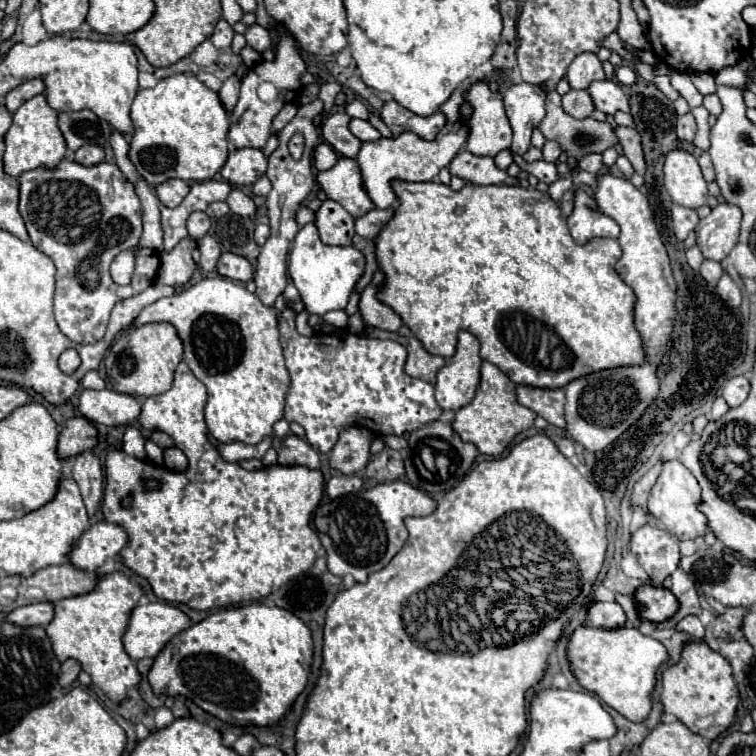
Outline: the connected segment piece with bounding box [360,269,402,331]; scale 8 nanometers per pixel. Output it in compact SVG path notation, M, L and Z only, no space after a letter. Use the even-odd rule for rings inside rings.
M378 269L370 281L370 285L362 291L360 297L360 313L366 321L366 325L372 327L380 327L386 331L398 331L402 327L402 317L386 303L382 303L376 293L378 293L378 285L384 281L384 273Z

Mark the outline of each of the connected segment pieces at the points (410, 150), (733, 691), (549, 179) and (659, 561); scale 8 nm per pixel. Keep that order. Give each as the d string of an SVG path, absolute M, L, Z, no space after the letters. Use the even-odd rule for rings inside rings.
M448 123L434 141L424 141L416 133L402 133L394 139L378 139L378 141L366 141L360 147L358 153L358 167L362 175L362 185L376 205L376 209L388 209L396 193L392 189L392 181L432 181L442 167L446 167L456 153L462 149L462 145L468 139L468 129L464 123Z
M686 643L680 663L668 667L662 675L662 703L664 713L680 719L692 733L710 741L720 737L734 723L738 707L738 689L730 663L706 643Z
M543 159L538 160L534 163L526 163L526 161L518 161L520 169L522 171L528 171L530 175L535 176L539 181L545 183L554 183L558 179L558 171L556 171L556 163L544 161Z
M644 525L632 535L630 551L638 557L638 563L654 585L662 585L662 581L676 571L680 561L678 541L654 525Z

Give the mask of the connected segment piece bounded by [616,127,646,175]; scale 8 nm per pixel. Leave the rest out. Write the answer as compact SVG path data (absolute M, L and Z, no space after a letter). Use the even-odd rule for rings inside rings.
M618 127L618 129L616 129L616 137L620 139L620 145L622 145L628 161L632 163L634 171L636 171L638 175L644 175L644 171L646 171L646 161L644 161L644 155L642 155L640 135L636 133L636 129Z

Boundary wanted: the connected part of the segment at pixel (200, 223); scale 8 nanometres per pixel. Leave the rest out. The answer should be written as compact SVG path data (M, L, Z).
M194 211L188 217L188 233L194 241L200 241L210 229L210 217L204 211Z

